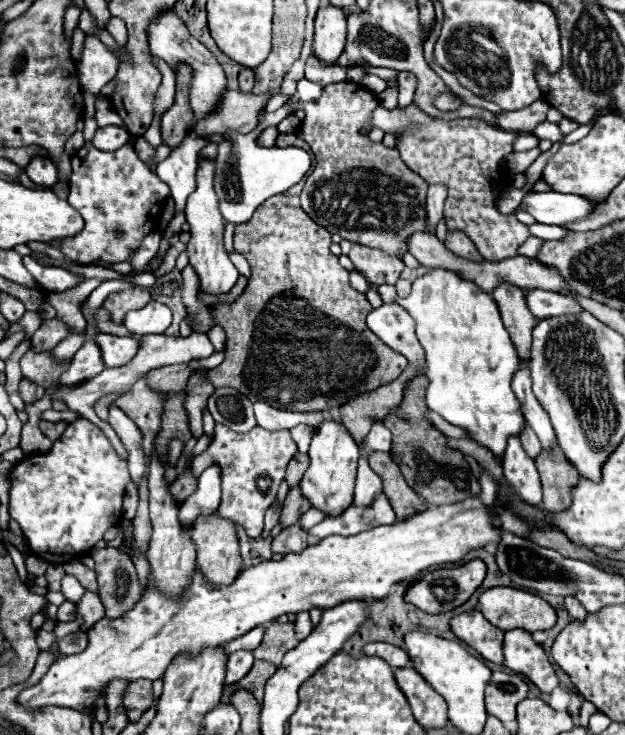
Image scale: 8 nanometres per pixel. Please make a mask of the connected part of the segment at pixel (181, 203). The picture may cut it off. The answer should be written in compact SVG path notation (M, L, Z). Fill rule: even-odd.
M186 138L170 156L156 166L156 176L170 186L170 196L174 198L175 213L185 209L186 198L196 190L196 170L198 152L208 142L204 138Z

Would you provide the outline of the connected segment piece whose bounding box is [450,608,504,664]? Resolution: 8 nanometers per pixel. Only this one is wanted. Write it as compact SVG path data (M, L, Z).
M478 608L470 612L456 614L450 620L450 630L470 648L474 648L484 660L502 664L502 640L504 632L496 626L492 626Z

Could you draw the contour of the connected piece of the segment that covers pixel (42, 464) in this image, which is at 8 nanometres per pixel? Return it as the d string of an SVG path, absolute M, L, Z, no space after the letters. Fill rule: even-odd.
M80 418L72 422L66 432L54 442L52 450L46 454L28 454L10 472L10 516L18 520L30 550L50 564L64 564L90 552L96 542L102 540L104 532L120 522L122 500L126 484L130 482L126 462L114 452L110 440L104 432L90 420Z

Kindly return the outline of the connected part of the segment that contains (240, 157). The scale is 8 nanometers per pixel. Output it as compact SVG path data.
M292 96L276 111L265 113L263 122L250 134L240 134L240 132L232 132L232 130L222 134L226 140L222 140L218 144L218 154L214 158L214 164L216 164L216 168L214 168L214 190L218 194L220 212L222 212L222 218L226 222L230 222L230 224L248 222L252 218L254 210L264 200L292 188L310 170L312 160L310 160L306 150L296 148L296 146L286 146L286 148L272 146L272 148L266 148L266 146L258 144L260 133L267 127L276 125L276 123L286 118L297 101L298 98Z

